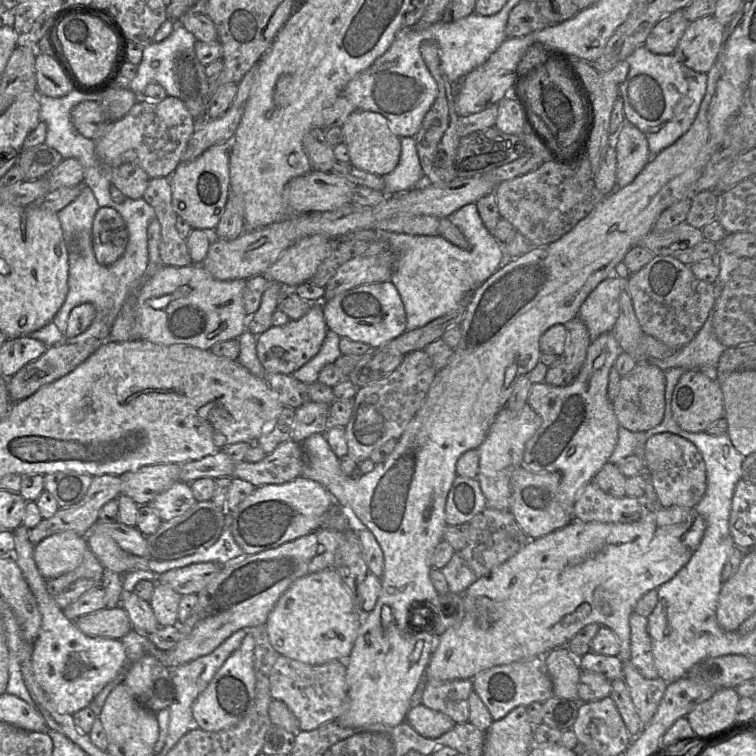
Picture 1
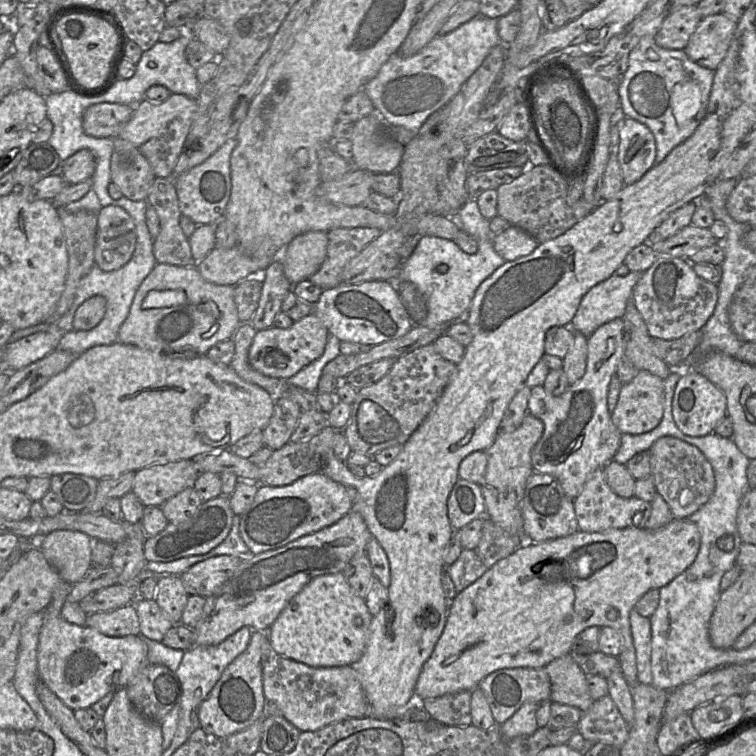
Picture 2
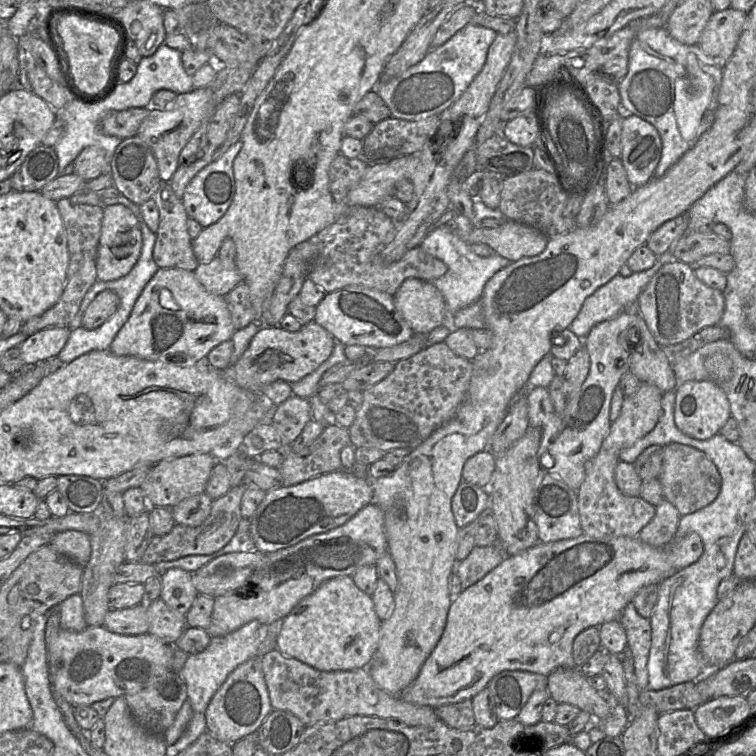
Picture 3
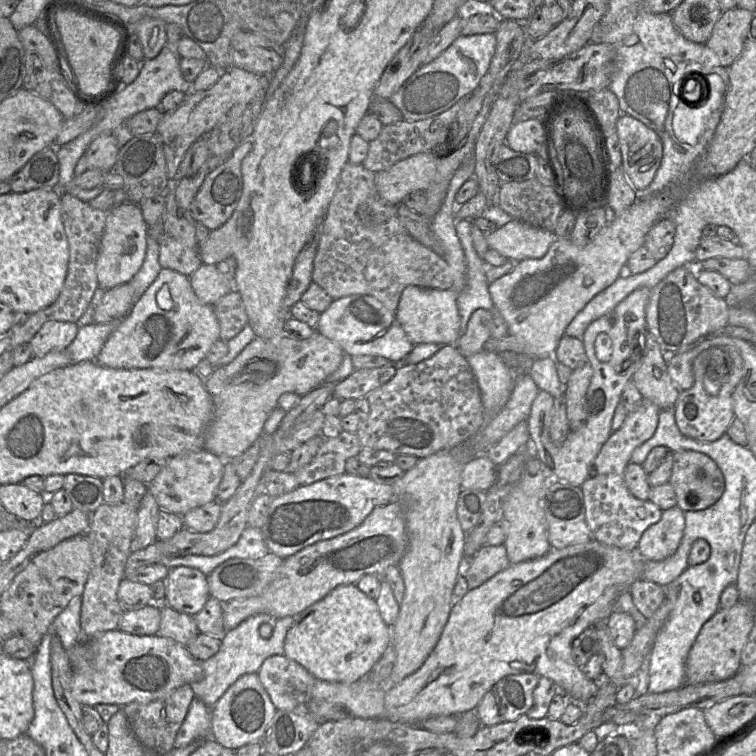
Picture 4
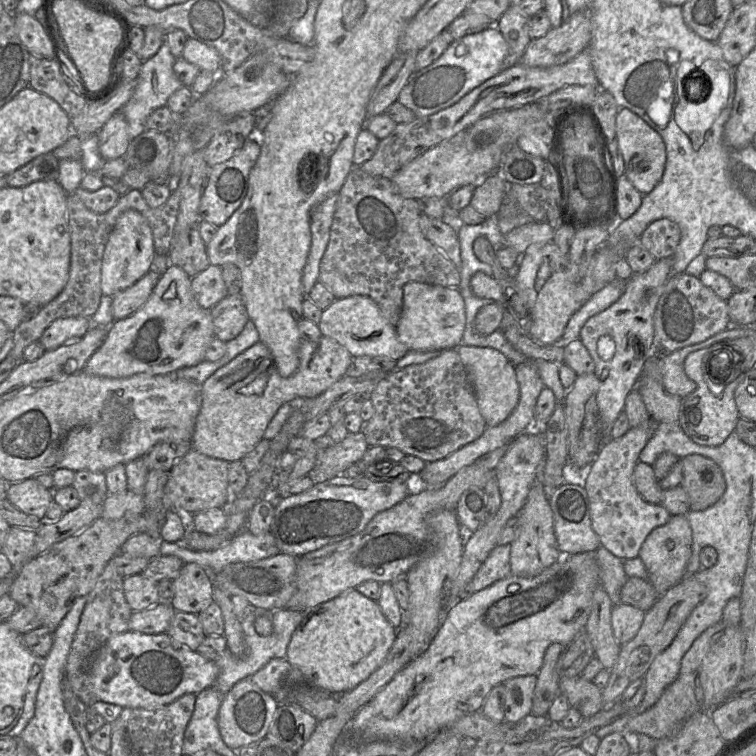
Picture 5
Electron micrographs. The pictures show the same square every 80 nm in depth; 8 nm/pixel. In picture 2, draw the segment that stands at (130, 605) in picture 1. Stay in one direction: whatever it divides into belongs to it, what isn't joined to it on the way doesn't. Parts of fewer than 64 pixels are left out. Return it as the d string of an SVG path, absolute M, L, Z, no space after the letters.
M137 598L133 603L140 624L140 634L156 642L162 642L165 634L174 623L167 617L157 602Z

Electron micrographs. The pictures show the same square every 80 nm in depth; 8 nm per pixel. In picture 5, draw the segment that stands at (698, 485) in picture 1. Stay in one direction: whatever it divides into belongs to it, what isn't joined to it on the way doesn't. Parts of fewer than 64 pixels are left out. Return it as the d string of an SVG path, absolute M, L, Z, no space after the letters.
M690 454L680 460L683 470L681 487L689 497L690 511L705 510L714 505L726 489L720 466L699 454Z

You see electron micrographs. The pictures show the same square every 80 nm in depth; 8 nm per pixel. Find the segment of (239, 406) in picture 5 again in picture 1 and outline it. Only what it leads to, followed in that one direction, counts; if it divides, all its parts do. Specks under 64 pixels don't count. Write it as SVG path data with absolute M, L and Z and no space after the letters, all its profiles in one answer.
M322 302L312 303L309 311L297 320L281 326L271 326L256 338L257 357L267 372L292 375L321 349L327 334Z

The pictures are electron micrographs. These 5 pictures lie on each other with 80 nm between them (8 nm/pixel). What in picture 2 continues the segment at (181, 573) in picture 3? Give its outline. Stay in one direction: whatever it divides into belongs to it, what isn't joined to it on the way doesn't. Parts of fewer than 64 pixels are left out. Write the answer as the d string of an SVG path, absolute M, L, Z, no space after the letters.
M167 575L158 580L154 600L174 624L181 623L188 597L180 576Z

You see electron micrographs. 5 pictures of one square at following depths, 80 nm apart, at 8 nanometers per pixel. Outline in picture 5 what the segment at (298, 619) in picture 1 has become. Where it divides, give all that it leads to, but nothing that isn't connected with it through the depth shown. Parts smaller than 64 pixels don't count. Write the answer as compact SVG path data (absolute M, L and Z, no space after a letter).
M356 588L302 611L303 619L291 636L286 659L302 672L308 683L333 695L352 690L377 670L397 636L398 629L383 614L377 601L362 595Z

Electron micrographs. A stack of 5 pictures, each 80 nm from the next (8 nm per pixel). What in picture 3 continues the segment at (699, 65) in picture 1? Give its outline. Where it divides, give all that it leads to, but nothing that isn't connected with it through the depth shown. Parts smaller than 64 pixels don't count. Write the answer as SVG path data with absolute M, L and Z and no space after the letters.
M730 7L710 17L697 45L716 66L723 68L732 56L746 17L747 13Z

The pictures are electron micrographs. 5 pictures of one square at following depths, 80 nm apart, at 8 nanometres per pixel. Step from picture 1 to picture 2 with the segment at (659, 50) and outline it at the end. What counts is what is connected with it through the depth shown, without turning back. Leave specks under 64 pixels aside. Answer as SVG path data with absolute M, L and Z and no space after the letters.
M697 5L678 8L664 19L654 35L655 43L665 49L684 50L702 18Z

